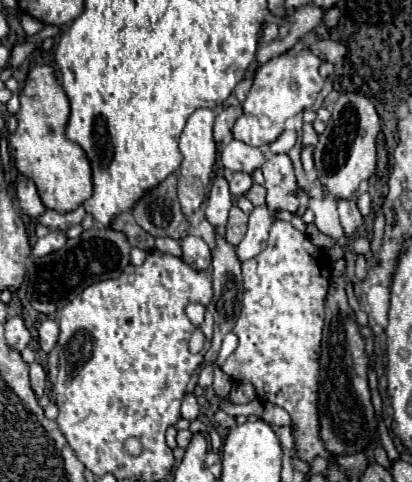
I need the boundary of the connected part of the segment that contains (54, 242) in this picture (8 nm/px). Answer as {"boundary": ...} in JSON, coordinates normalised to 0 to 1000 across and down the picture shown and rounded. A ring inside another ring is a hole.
{"boundary":[[[126,477],[117,490],[87,498],[78,523],[83,523],[83,531],[112,531],[112,527],[146,519],[155,506],[160,506],[160,485],[146,477]]]}

